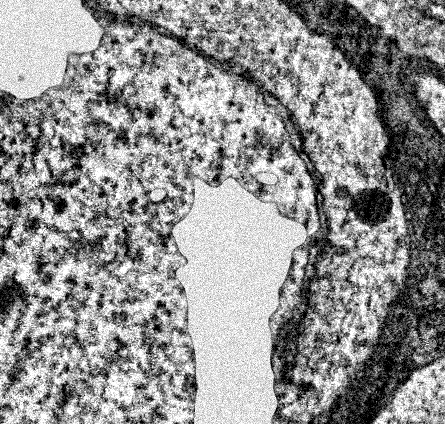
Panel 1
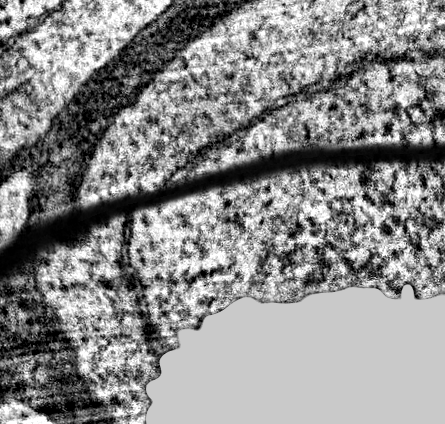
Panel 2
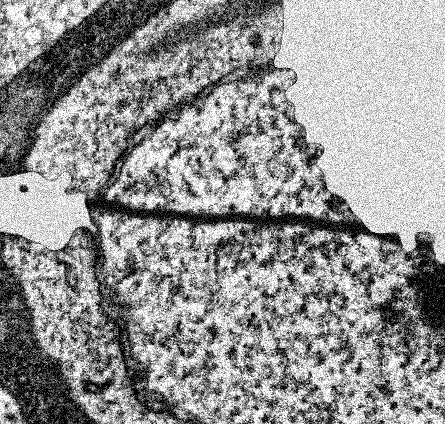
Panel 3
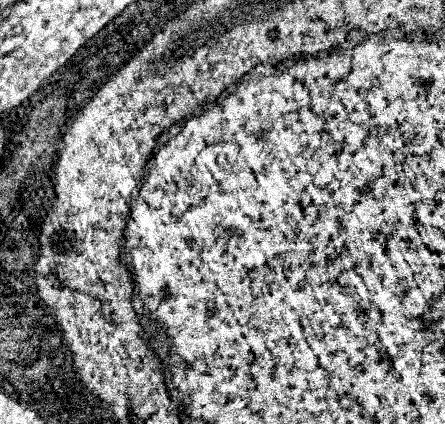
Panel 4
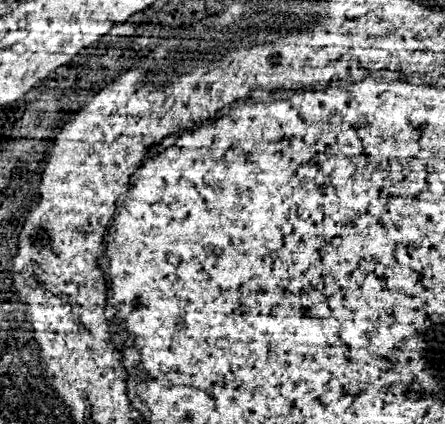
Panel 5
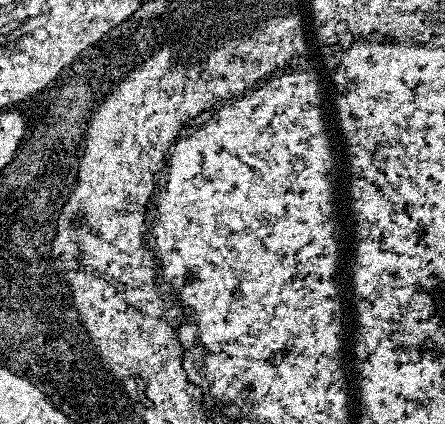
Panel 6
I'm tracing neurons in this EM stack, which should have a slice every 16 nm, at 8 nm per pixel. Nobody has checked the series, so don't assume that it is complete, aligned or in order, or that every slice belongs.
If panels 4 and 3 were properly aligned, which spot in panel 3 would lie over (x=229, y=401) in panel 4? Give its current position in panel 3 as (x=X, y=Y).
(x=186, y=375)

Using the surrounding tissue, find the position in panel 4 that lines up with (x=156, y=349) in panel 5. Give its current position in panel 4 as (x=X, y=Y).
(x=190, y=337)

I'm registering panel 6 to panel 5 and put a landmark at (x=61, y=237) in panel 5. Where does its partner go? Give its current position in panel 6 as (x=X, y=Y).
(x=101, y=218)

